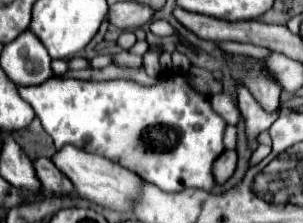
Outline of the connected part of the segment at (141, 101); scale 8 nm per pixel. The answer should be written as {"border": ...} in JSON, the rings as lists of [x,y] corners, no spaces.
{"border":[[[166,72],[154,86],[142,86],[130,80],[76,80],[76,78],[50,78],[40,86],[18,88],[20,96],[38,114],[44,130],[52,136],[56,150],[64,146],[76,146],[84,152],[100,154],[126,170],[138,174],[142,180],[152,182],[164,192],[180,192],[186,188],[198,188],[210,192],[216,186],[212,172],[214,160],[224,152],[224,130],[226,122],[212,110],[210,98],[188,86],[186,74]]]}

